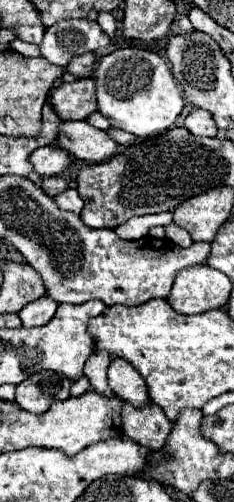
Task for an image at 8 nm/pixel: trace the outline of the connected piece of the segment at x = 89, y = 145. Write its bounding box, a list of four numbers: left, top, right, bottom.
[56,121,118,163]

